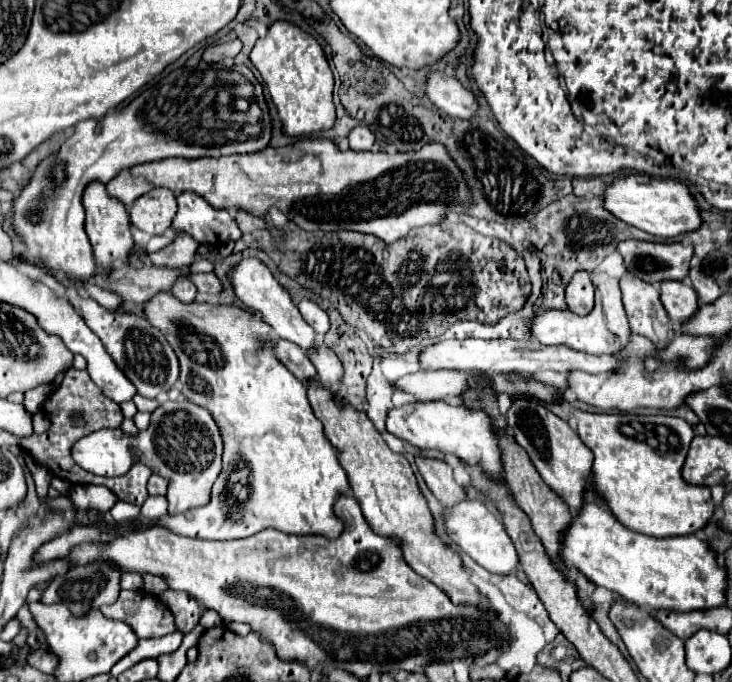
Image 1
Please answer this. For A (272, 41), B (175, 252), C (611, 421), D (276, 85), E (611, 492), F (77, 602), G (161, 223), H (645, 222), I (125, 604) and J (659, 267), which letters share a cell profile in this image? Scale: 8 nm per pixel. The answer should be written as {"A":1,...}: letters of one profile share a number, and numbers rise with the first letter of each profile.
{"A":1,"B":2,"C":3,"D":1,"E":3,"F":4,"G":5,"H":6,"I":7,"J":8}

